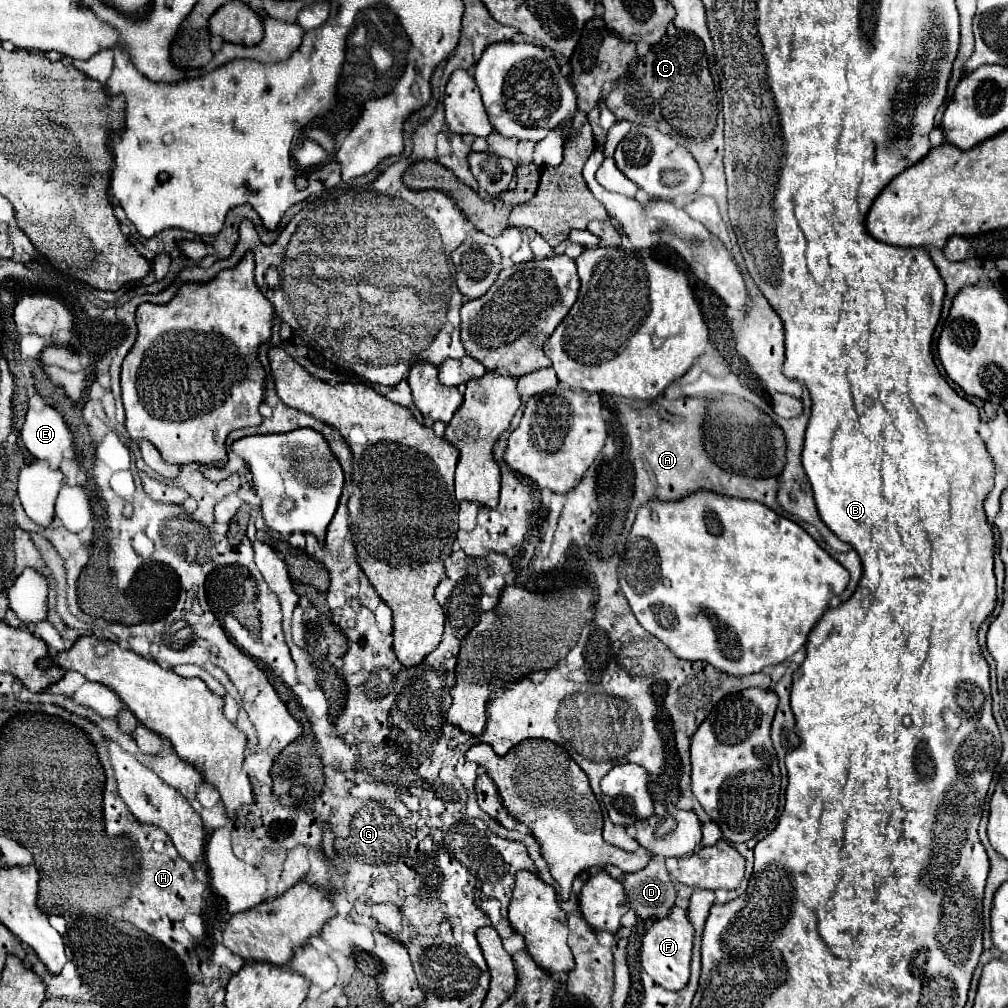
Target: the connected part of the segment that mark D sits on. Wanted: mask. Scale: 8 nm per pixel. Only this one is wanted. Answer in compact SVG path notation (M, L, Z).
M653 856L643 870L625 874L623 886L633 910L643 920L665 918L675 904L675 884L659 856Z

